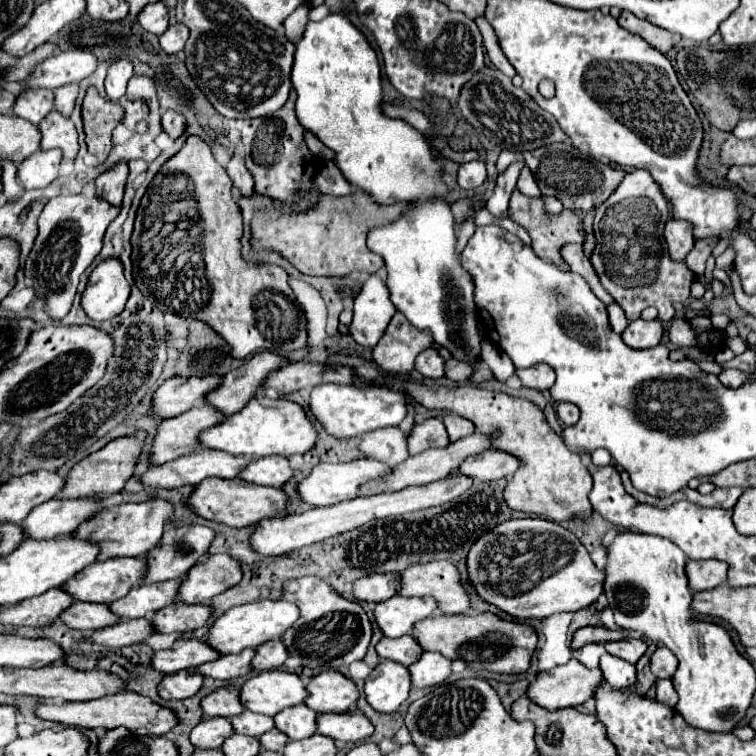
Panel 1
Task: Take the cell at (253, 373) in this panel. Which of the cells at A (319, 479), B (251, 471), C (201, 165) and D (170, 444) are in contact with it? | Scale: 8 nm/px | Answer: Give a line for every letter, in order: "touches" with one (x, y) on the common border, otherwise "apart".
A: apart
B: apart
C: touches (269, 351)
D: touches (216, 408)

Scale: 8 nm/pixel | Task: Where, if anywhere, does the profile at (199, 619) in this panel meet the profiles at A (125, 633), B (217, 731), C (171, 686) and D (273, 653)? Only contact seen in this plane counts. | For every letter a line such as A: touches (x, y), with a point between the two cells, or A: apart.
A: touches (151, 627)
B: apart
C: apart
D: apart

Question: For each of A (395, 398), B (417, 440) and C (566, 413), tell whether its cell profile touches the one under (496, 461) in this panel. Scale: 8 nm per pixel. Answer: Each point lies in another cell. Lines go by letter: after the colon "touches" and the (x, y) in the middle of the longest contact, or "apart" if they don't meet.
A: apart
B: apart
C: apart

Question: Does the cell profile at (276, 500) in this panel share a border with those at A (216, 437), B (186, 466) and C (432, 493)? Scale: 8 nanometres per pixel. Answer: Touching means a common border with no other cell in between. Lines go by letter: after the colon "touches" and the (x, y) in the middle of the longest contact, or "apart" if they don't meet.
A: apart
B: touches (215, 477)
C: touches (269, 518)

